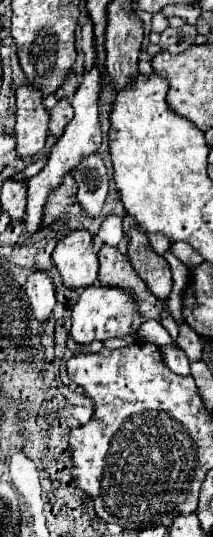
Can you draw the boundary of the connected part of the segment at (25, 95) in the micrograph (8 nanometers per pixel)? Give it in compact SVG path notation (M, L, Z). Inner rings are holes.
M28 85L16 89L16 151L22 159L34 157L48 135L48 111L42 105L42 91Z

